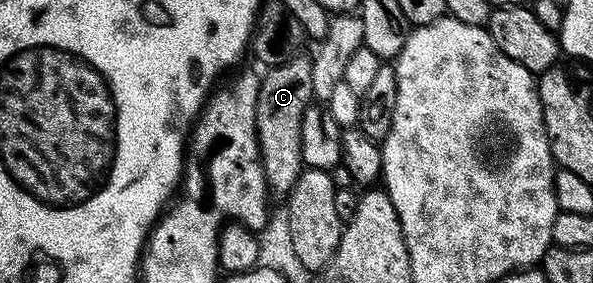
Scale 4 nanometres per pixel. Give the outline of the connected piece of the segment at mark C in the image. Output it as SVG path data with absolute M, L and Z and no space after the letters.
M295 55L288 59L288 63L269 66L260 77L260 91L256 99L256 135L266 186L274 195L289 194L304 168L300 155L300 123L304 123L304 111L308 111L315 95L310 57L302 56Z

